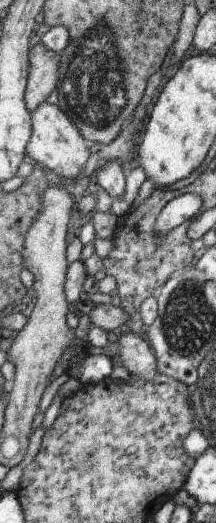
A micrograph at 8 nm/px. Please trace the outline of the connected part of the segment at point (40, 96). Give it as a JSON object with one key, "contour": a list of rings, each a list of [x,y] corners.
{"contour":[[[33,46],[29,50],[29,74],[23,92],[25,110],[31,114],[37,110],[57,86],[57,56],[43,46]]]}

